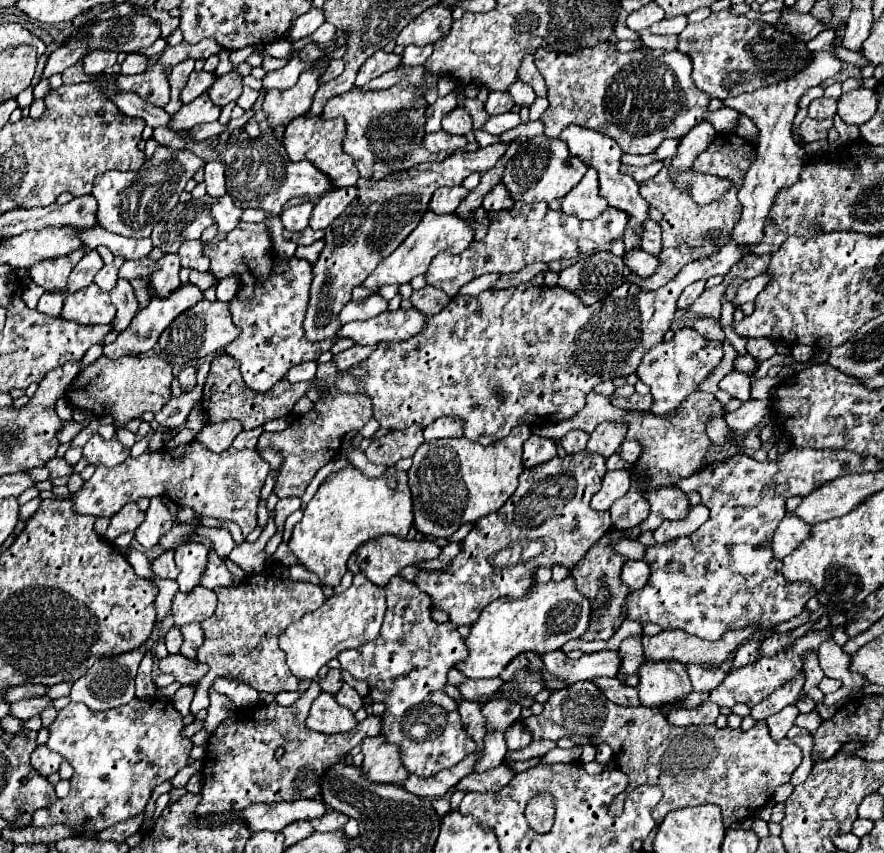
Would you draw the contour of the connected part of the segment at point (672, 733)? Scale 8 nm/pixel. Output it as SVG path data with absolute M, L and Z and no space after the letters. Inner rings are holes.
M578 681L552 693L544 703L544 711L524 719L524 725L532 731L536 741L568 737L574 745L606 743L612 747L616 763L630 777L630 785L610 803L610 817L618 817L623 812L626 796L632 789L648 783L664 791L662 801L652 809L656 823L670 811L714 803L722 809L724 825L730 827L734 821L752 817L764 807L774 795L774 789L788 783L794 769L802 763L802 749L790 739L774 741L764 721L748 731L730 727L718 729L716 725L674 727L660 711L614 705L602 697L598 687L590 681Z

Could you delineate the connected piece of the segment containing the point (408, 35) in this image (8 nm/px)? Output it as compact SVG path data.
M434 5L430 9L426 9L424 13L420 13L414 21L410 21L402 33L398 33L396 43L398 45L428 45L428 43L436 43L442 37L446 37L446 33L450 33L452 27L452 13L446 5Z

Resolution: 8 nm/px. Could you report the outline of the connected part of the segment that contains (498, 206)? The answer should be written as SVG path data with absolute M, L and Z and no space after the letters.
M496 185L486 197L484 197L484 209L486 211L510 211L514 205L514 201L510 199L510 193L506 193L506 189L502 189L502 185Z

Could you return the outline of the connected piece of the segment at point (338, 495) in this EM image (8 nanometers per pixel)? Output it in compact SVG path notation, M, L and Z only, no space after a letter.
M344 467L340 471L330 473L324 479L324 483L318 487L316 495L310 499L310 503L304 509L302 521L294 525L294 533L292 533L288 547L294 551L294 555L302 561L302 565L308 571L320 577L324 585L336 587L342 575L346 573L346 561L354 553L356 547L360 547L364 541L372 537L380 537L386 533L396 535L396 537L406 537L410 527L412 527L412 497L408 489L406 471L398 471L396 467L386 467L386 471L380 477L370 479L362 475L362 471L356 467Z

